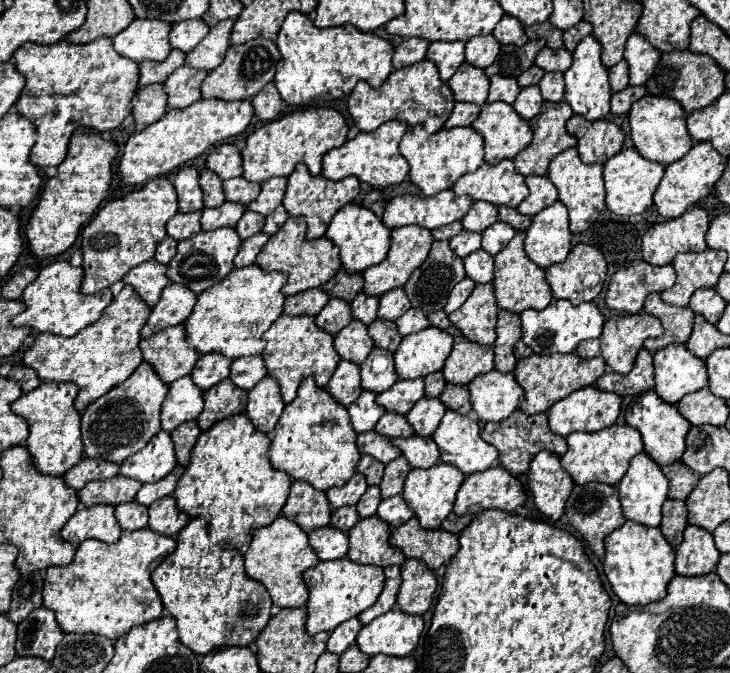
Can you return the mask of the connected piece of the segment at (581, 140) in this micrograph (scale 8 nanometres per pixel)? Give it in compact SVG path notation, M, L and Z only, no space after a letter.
M572 115L566 123L570 135L578 139L578 155L584 163L600 163L604 165L610 157L614 157L624 143L624 133L612 121L586 121L580 115Z

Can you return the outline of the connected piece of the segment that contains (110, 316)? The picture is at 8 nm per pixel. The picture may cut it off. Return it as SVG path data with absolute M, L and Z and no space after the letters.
M124 285L124 289L112 299L100 319L88 325L74 337L60 337L54 333L40 333L34 345L24 353L22 365L34 369L42 381L70 381L78 387L78 395L74 399L74 407L82 413L90 403L108 393L112 387L122 385L134 369L142 363L142 355L138 349L140 329L148 321L150 307L136 297L132 287Z

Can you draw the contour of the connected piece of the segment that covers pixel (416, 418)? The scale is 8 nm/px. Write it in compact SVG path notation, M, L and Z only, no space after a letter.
M422 397L414 407L412 411L406 415L406 421L410 423L410 427L416 431L414 435L420 435L420 437L430 437L438 423L442 421L446 413L446 407L440 403L440 399L428 399L428 397Z

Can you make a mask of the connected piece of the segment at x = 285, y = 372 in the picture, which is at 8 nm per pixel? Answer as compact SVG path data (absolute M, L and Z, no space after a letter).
M282 315L272 323L272 327L262 335L262 339L266 341L266 347L260 355L264 359L268 377L274 377L278 381L284 403L290 403L296 397L296 389L306 377L314 377L318 387L326 387L334 369L340 363L340 357L332 347L332 335L320 331L314 323L314 317Z

